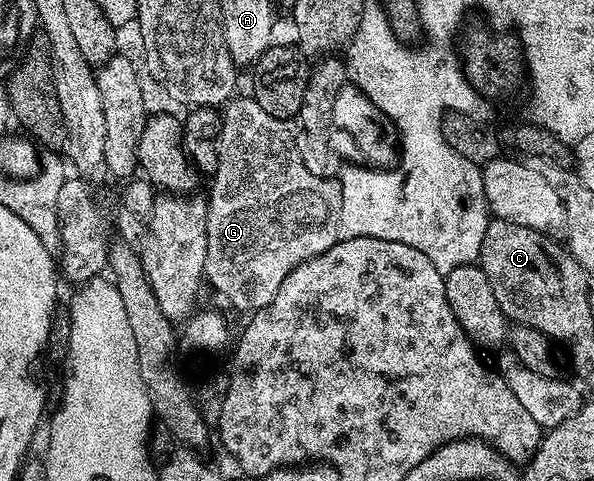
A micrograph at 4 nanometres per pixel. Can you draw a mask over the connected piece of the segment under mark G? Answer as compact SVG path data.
M252 95L234 98L224 105L221 132L217 136L217 171L211 176L213 189L207 192L207 258L204 279L239 311L252 314L279 294L283 278L303 262L331 250L339 237L341 186L336 179L318 174L305 165L294 140L290 121L267 114Z

